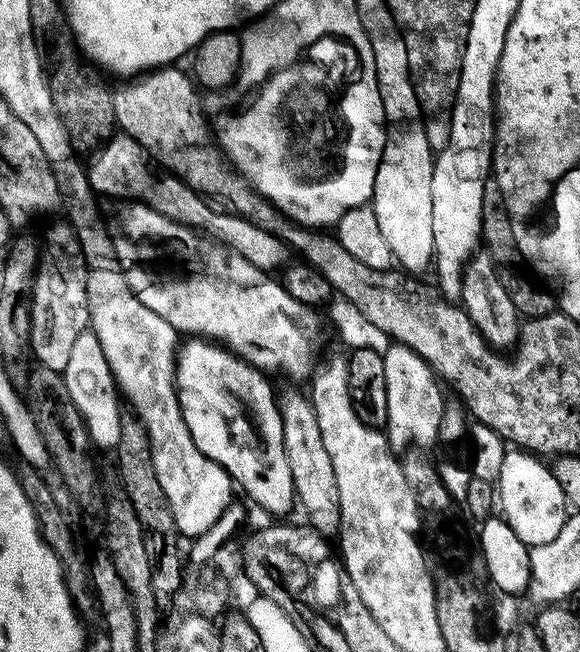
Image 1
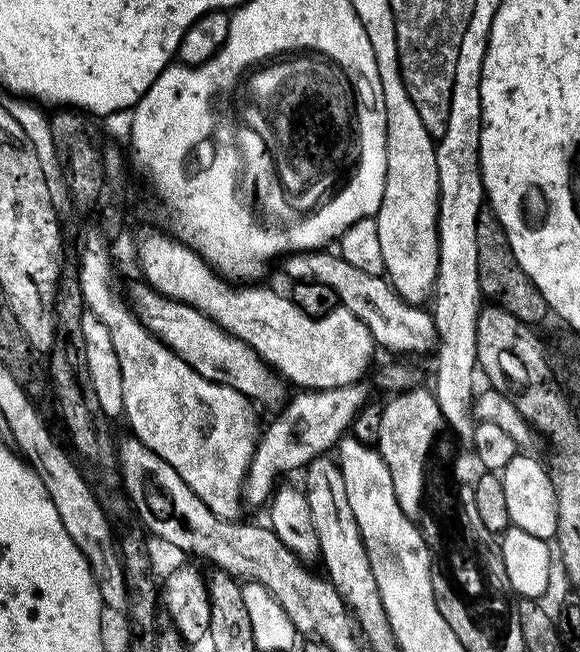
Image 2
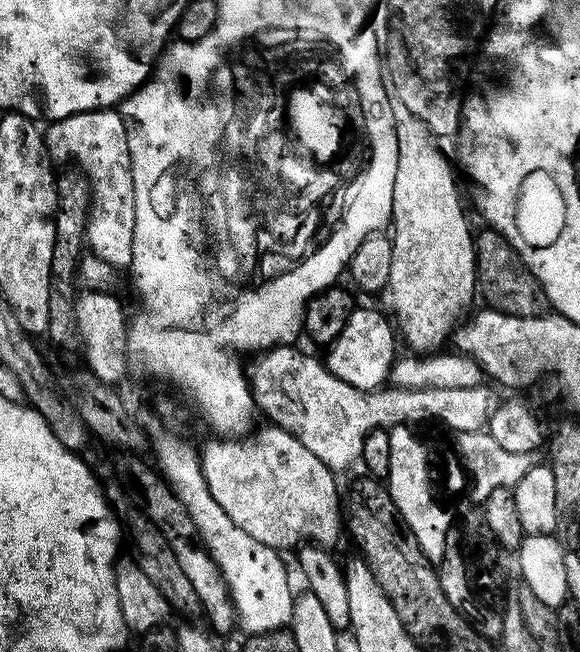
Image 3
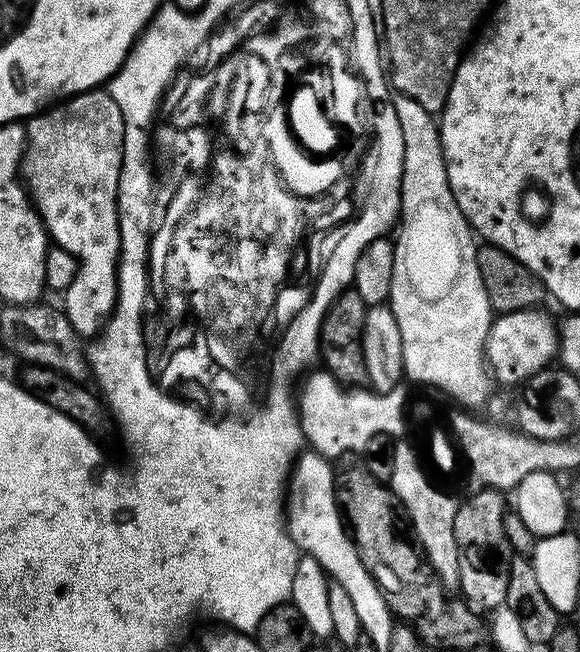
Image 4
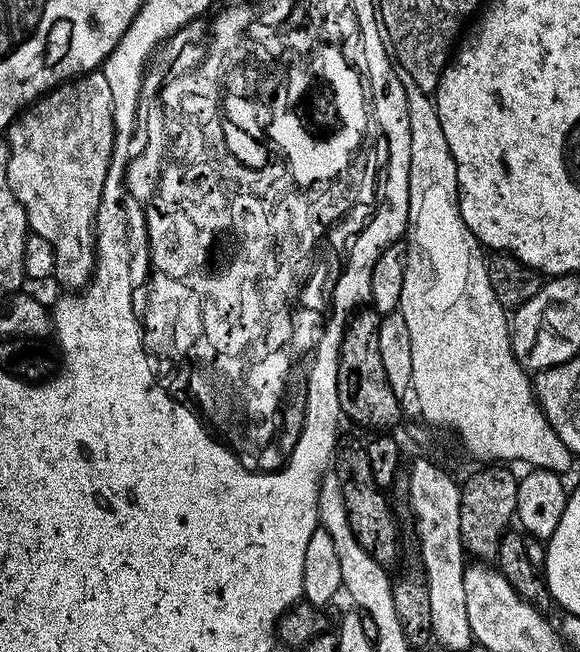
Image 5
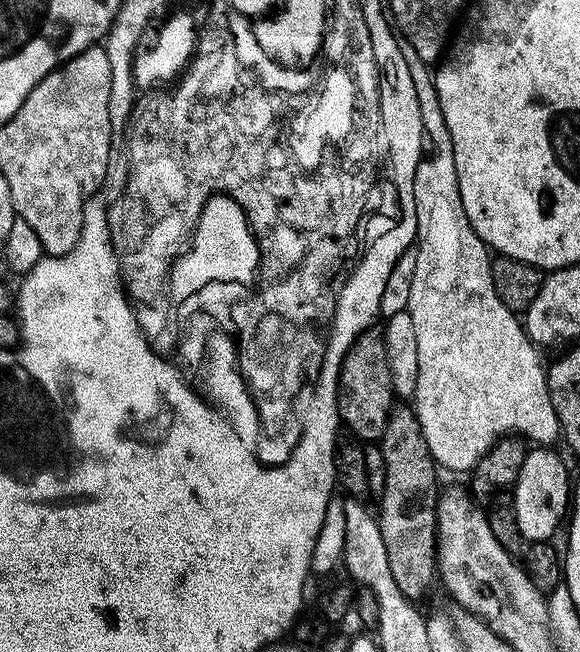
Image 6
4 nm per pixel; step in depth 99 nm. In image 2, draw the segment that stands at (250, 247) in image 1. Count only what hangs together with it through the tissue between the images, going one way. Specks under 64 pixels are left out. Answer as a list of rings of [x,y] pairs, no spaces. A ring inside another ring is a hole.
[[[317,250],[293,253],[283,259],[285,272],[295,281],[313,280],[320,285],[328,285],[338,294],[344,307],[370,330],[373,343],[390,352],[424,354],[436,346],[435,317],[417,305],[411,305],[400,297],[385,277],[366,274],[364,270],[350,265],[337,253]]]

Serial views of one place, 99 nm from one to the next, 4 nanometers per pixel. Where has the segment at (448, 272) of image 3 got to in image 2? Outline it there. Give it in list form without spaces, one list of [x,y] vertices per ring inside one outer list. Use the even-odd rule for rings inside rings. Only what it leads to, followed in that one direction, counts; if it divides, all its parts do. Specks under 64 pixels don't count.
[[[381,63],[380,81],[382,82],[382,96],[384,106],[386,108],[386,182],[384,183],[384,193],[382,194],[382,206],[375,214],[375,222],[378,226],[378,242],[382,245],[382,262],[384,263],[384,271],[386,279],[392,288],[400,297],[411,305],[423,305],[423,300],[429,299],[430,293],[436,287],[436,275],[438,274],[438,262],[440,261],[440,234],[436,228],[436,220],[439,218],[440,210],[440,187],[438,186],[438,162],[436,161],[436,144],[434,143],[433,133],[429,132],[423,125],[423,115],[418,114],[418,110],[414,110],[414,102],[411,101],[410,94],[406,94],[406,86],[402,82],[402,78],[397,74],[398,68],[395,63]]]

